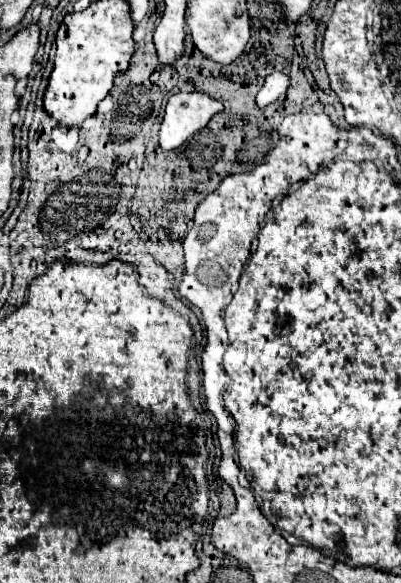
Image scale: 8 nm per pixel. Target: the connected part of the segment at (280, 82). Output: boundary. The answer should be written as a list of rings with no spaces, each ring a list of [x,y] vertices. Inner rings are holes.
[[[275,71],[275,73],[267,75],[261,91],[257,93],[257,107],[265,109],[267,105],[275,103],[287,91],[287,87],[289,87],[289,77],[285,73]]]

